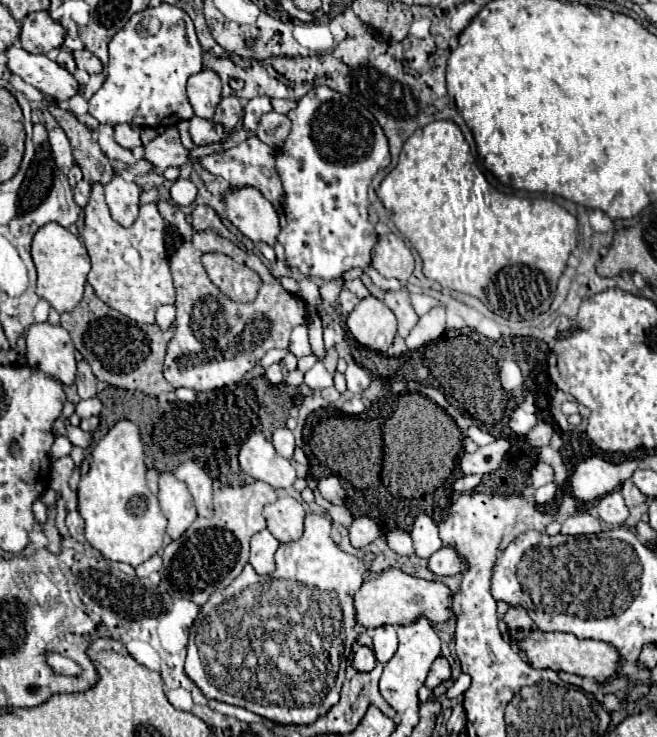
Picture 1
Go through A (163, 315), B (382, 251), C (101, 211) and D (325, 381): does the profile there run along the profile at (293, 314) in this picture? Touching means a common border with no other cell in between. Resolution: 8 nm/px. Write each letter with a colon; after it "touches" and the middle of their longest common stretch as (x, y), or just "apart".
A: touches (175, 312)
B: apart
C: touches (172, 279)
D: apart

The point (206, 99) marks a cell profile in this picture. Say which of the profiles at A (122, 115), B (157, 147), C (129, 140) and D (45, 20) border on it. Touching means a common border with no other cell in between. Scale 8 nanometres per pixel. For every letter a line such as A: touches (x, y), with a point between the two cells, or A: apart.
A: touches (186, 91)
B: apart
C: apart
D: apart

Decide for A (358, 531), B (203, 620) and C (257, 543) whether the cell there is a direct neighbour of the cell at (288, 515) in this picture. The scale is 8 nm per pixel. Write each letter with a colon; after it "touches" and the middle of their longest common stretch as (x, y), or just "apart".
A: apart
B: touches (302, 531)
C: touches (273, 535)

